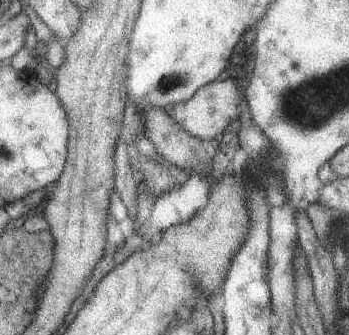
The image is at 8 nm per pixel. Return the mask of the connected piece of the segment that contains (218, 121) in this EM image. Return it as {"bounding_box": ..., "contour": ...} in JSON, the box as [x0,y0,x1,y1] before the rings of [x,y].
{"bounding_box":[170,78,245,141],"contour":[[[227,78],[223,81],[215,81],[199,87],[186,101],[175,103],[170,117],[189,136],[212,141],[218,133],[224,134],[228,123],[241,114],[241,104],[245,101],[243,89],[239,81]]]}

